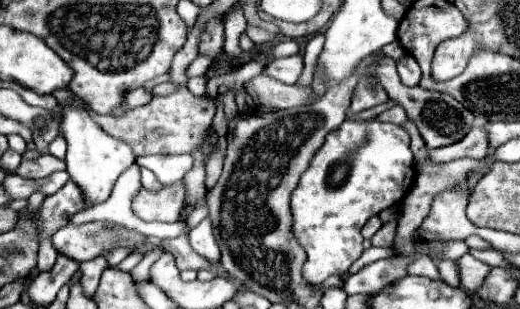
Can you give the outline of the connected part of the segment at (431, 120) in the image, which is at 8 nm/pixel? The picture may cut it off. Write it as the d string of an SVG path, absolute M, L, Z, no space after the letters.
M386 55L368 57L358 67L358 73L362 73L362 71L370 71L374 77L378 77L382 87L388 91L388 97L392 101L396 101L400 107L404 107L408 119L412 119L416 123L416 127L418 127L418 131L420 131L428 149L438 149L438 147L444 147L444 145L452 145L452 143L460 141L472 129L474 115L466 107L456 103L450 95L444 95L444 93L438 93L438 91L426 91L422 87L402 85L402 81L396 73L394 59L390 59Z

